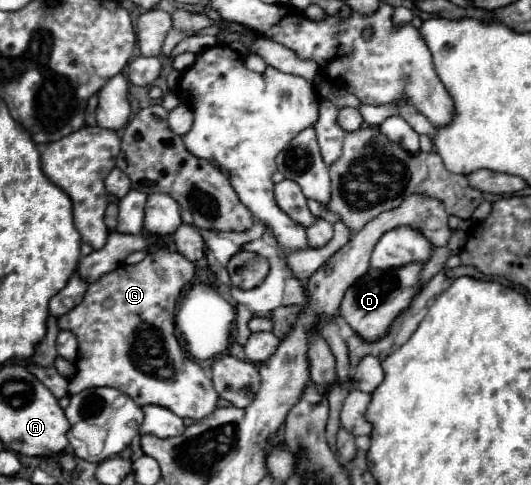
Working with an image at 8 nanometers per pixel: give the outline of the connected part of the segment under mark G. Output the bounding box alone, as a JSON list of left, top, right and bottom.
[59,247,221,421]

